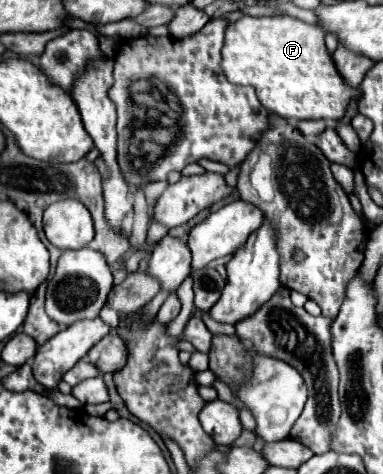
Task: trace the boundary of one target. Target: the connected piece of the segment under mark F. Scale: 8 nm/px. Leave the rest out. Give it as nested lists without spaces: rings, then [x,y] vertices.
[[[244,16],[232,22],[226,30],[226,42],[222,48],[222,68],[232,84],[254,86],[262,106],[272,114],[278,114],[288,120],[318,120],[318,118],[340,120],[344,118],[348,104],[352,100],[358,100],[360,96],[358,88],[344,84],[344,78],[340,76],[324,44],[324,32],[320,32],[320,26],[306,24],[292,16],[270,16],[270,18]]]

